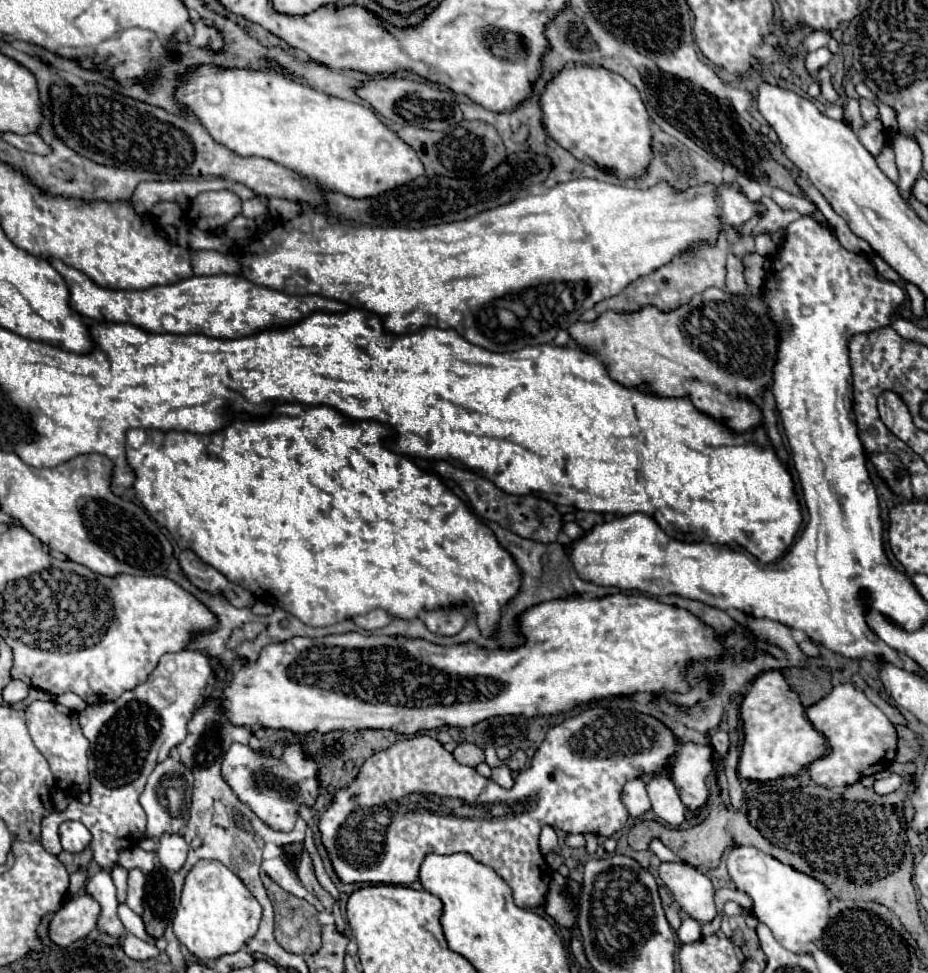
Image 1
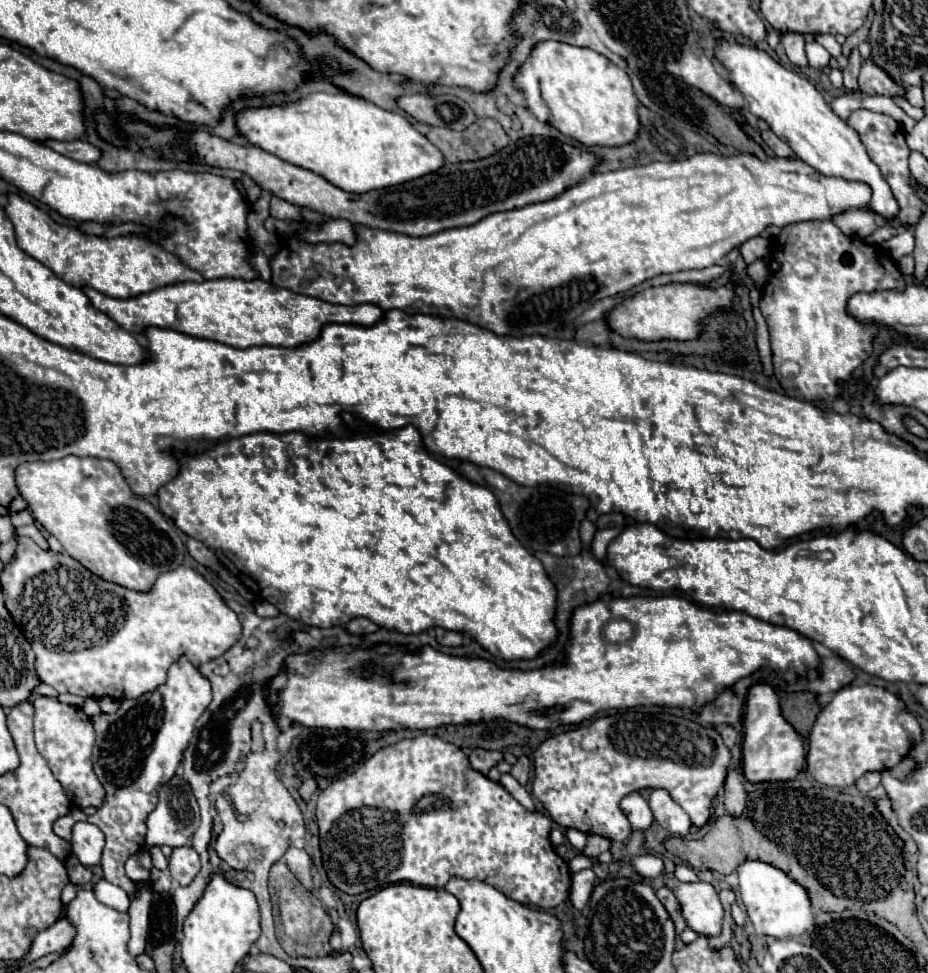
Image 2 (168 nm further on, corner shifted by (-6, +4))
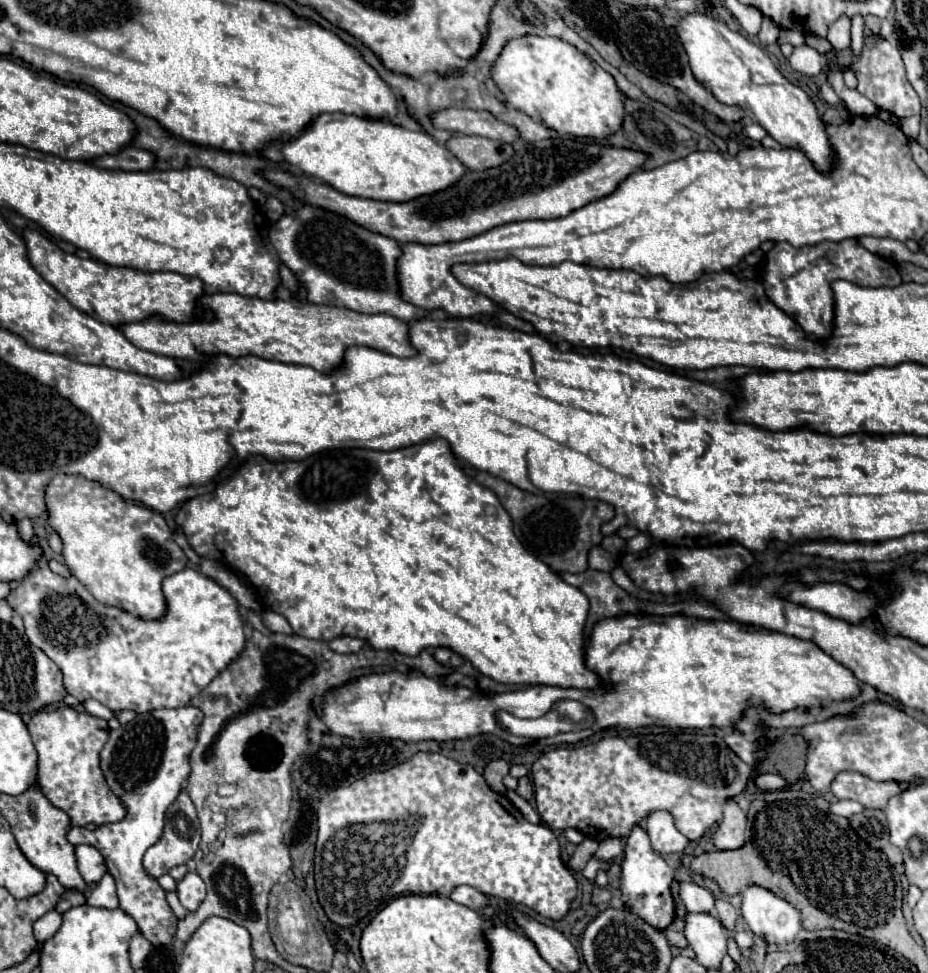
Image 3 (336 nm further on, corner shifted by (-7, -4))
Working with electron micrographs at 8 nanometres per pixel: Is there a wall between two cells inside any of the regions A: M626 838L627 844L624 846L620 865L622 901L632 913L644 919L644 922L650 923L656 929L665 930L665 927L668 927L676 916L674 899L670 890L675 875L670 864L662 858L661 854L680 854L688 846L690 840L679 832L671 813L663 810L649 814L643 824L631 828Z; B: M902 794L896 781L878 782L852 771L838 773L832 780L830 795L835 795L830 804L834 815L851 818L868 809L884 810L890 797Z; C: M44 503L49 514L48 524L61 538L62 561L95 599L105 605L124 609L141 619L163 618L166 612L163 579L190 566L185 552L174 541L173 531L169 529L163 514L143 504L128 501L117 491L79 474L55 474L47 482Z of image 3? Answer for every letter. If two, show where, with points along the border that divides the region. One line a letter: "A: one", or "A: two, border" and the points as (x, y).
A: two, border (643, 824), (648, 834), (650, 845), (660, 854)
B: two, border (835, 800), (852, 799), (860, 802), (865, 808)
C: one

